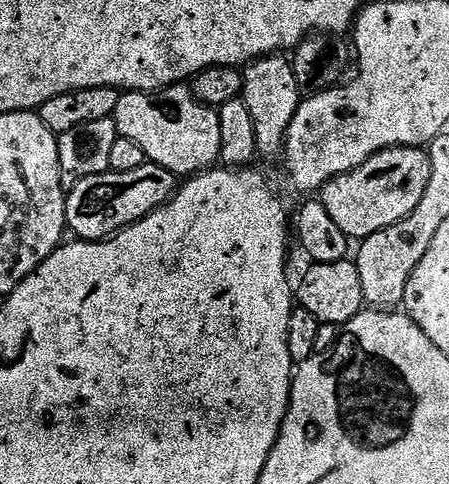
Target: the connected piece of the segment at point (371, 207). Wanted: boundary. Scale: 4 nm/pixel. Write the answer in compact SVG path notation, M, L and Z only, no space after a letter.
M425 148L385 149L365 161L360 167L356 167L351 173L333 177L328 184L322 186L320 200L328 215L332 215L336 227L340 227L340 231L344 231L351 239L365 239L376 235L376 231L384 231L400 223L405 217L410 217L412 211L416 211L420 199L424 199L429 178L430 154Z

